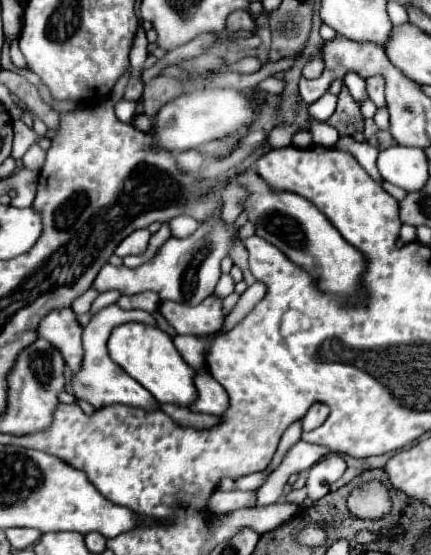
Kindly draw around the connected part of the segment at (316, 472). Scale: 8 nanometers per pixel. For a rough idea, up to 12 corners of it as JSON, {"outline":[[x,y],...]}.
{"outline":[[334,452],[308,470],[308,498],[320,500],[346,470]]}

